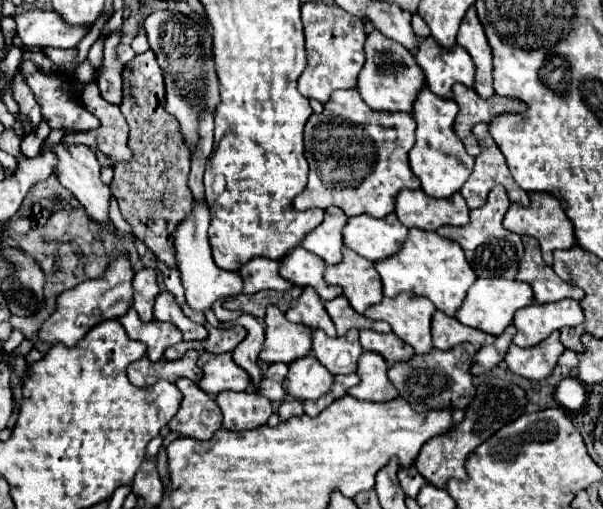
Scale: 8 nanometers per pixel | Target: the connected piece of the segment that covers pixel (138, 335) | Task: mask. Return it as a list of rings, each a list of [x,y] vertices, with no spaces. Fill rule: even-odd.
[[[131,307],[125,315],[117,317],[117,321],[125,327],[127,335],[131,339],[143,341],[147,345],[147,357],[155,363],[163,357],[163,351],[171,345],[177,345],[181,341],[181,333],[171,325],[171,323],[161,323],[161,321],[149,321],[143,323],[137,317],[137,311]]]

